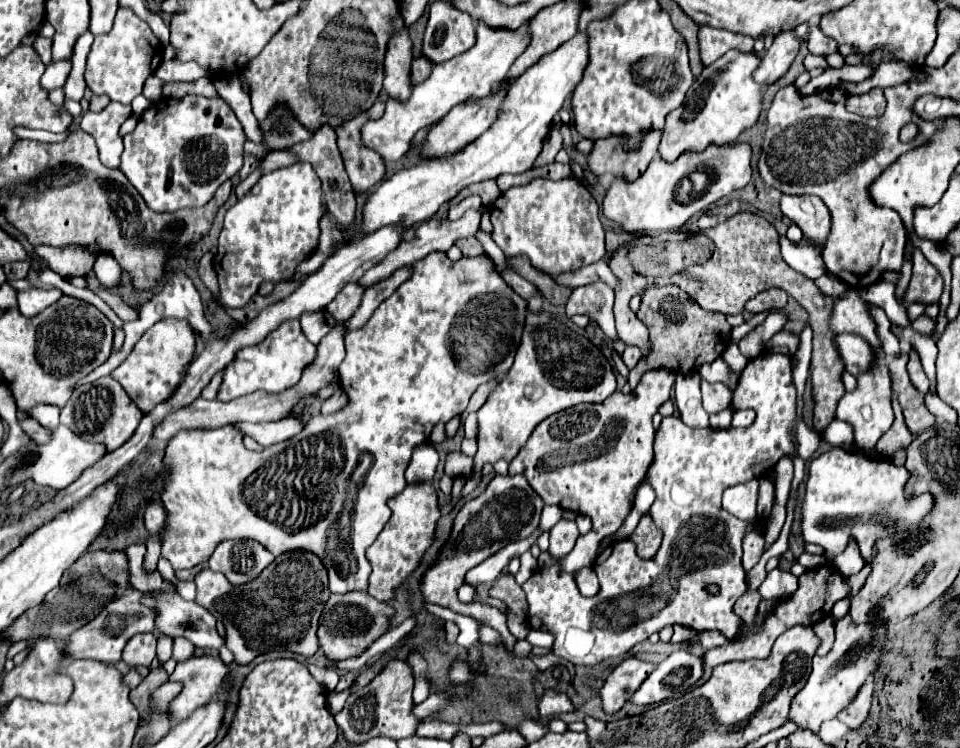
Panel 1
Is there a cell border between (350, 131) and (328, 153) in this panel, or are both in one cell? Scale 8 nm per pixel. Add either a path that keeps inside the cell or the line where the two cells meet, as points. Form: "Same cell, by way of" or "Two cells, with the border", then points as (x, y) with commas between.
Two cells, with the border (335, 129), (337, 144), (343, 155), (348, 177), (356, 194)

